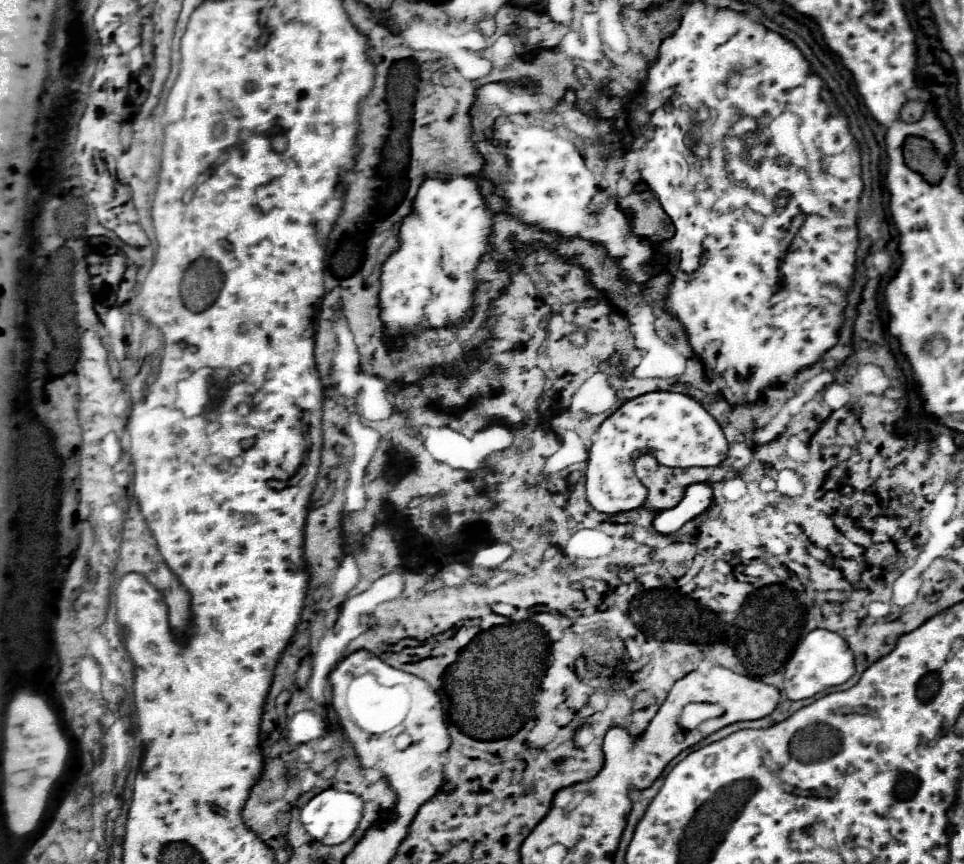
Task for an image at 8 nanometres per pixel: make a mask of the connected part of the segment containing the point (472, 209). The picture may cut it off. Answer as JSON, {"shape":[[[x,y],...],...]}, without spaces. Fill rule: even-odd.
{"shape":[[[454,176],[454,178],[450,178],[448,182],[444,182],[444,180],[426,180],[426,182],[422,184],[422,188],[420,188],[418,194],[436,194],[434,198],[448,198],[446,202],[448,202],[448,206],[452,206],[452,214],[444,218],[446,222],[442,222],[442,218],[420,218],[420,220],[418,220],[418,216],[412,214],[412,216],[402,224],[402,228],[400,228],[400,250],[394,252],[394,254],[384,262],[384,266],[382,266],[382,290],[380,290],[380,308],[382,308],[382,312],[380,312],[380,318],[384,320],[386,328],[400,328],[400,326],[410,326],[410,328],[414,328],[414,326],[424,326],[424,328],[426,328],[426,326],[444,326],[444,324],[454,322],[454,320],[458,320],[458,318],[462,318],[462,316],[468,316],[468,314],[470,314],[470,304],[472,304],[472,294],[474,294],[474,290],[472,290],[472,266],[468,266],[468,264],[470,264],[472,260],[478,260],[478,258],[488,250],[490,212],[484,208],[484,200],[482,200],[482,196],[480,196],[474,180],[464,178],[464,176]],[[458,204],[464,204],[464,220],[460,220],[460,208],[458,208]],[[452,262],[458,264],[456,270],[460,270],[460,274],[452,274]],[[460,262],[468,262],[466,268],[460,268]]]}

